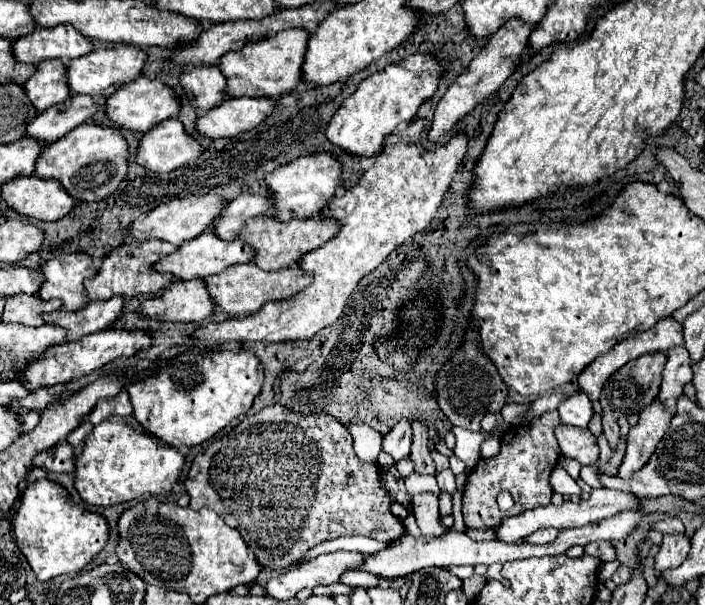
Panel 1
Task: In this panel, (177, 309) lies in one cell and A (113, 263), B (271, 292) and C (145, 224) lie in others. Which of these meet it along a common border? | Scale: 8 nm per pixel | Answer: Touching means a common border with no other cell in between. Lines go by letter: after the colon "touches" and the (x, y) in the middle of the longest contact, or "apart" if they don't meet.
A: touches (165, 288)
B: touches (209, 294)
C: apart

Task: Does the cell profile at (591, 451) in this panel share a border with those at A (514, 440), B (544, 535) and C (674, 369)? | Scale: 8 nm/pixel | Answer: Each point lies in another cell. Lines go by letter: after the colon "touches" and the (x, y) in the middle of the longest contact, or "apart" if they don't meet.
A: touches (557, 441)
B: apart
C: apart

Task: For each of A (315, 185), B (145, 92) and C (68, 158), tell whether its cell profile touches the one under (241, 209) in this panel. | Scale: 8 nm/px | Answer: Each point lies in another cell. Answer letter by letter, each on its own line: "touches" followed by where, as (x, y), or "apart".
A: touches (273, 203)
B: apart
C: apart

